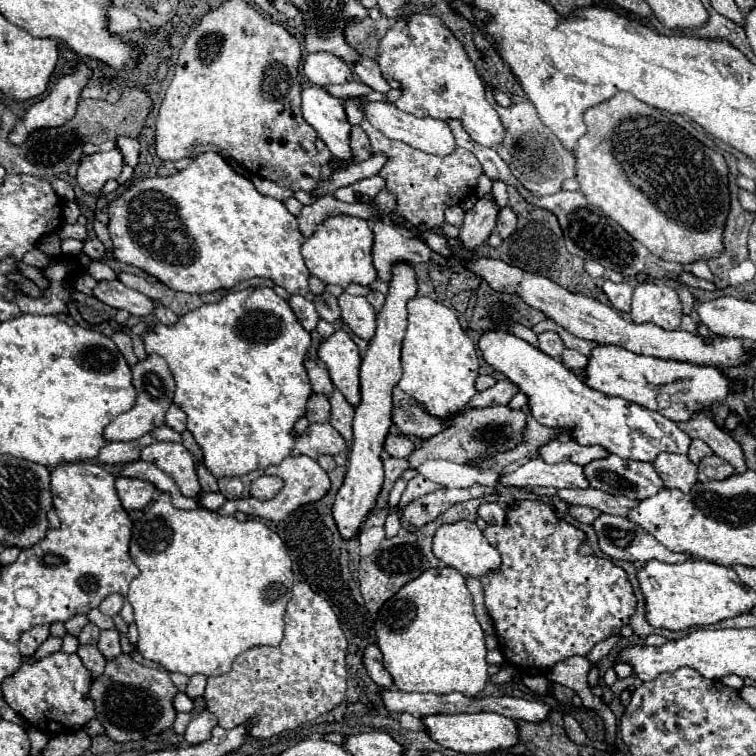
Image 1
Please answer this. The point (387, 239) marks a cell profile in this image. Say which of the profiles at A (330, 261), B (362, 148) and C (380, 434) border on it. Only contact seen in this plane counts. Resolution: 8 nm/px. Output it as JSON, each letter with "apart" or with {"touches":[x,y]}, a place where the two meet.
{"A":{"touches":[372,250]},"B":"apart","C":{"touches":[395,263]}}

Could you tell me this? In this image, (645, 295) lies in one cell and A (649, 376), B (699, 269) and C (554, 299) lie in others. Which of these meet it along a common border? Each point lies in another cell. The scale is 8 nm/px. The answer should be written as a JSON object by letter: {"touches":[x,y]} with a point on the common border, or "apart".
{"A":"apart","B":"apart","C":{"touches":[651,323]}}

